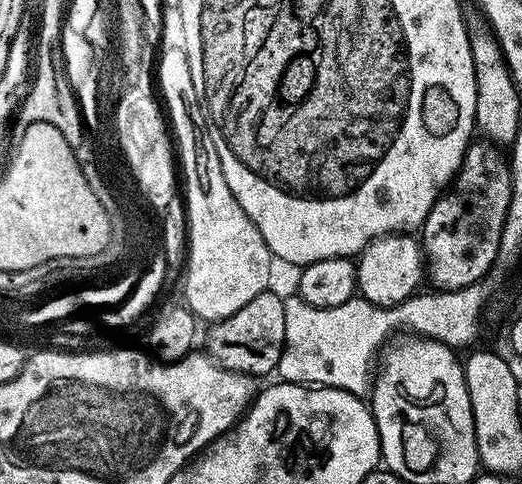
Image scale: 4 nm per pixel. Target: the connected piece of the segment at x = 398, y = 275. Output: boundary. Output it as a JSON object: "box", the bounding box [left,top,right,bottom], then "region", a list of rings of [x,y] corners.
{"box":[356,235,426,307],"region":[[[385,235],[364,246],[356,267],[359,296],[375,305],[399,307],[421,288],[420,277],[422,281],[426,273],[426,262],[417,238],[415,241],[412,237],[415,236]]]}

